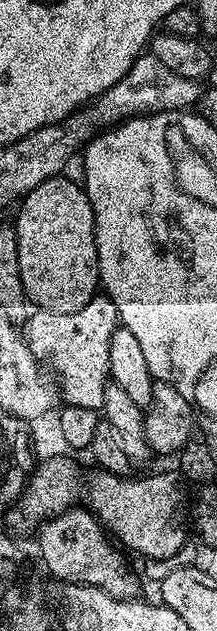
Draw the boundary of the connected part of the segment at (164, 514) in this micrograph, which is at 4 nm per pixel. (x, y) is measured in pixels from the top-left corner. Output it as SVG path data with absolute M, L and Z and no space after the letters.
M97 471L89 481L86 506L94 516L131 551L143 559L166 559L187 542L185 493L176 473L155 473L143 479Z

